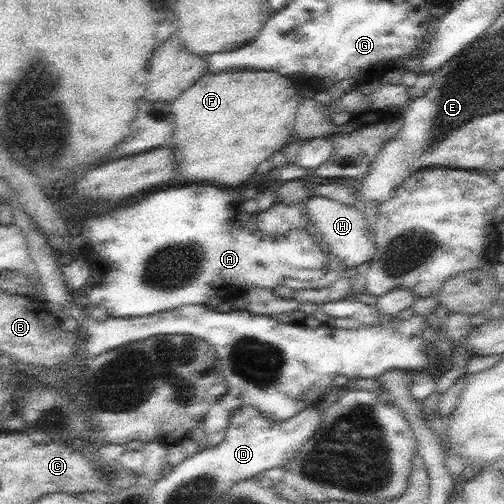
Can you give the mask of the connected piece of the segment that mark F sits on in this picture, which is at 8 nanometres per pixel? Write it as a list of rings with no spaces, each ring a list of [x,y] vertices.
[[[235,68],[202,75],[188,90],[185,90],[184,93],[180,94],[178,98],[175,98],[171,102],[175,131],[172,138],[167,140],[163,145],[175,146],[175,155],[179,162],[180,174],[182,174],[182,176],[176,178],[176,184],[182,184],[182,182],[210,183],[226,188],[236,188],[250,182],[249,179],[256,174],[256,168],[258,168],[264,160],[272,157],[274,154],[278,154],[278,152],[283,150],[285,146],[294,139],[293,130],[297,117],[297,110],[303,97],[304,89],[299,88],[293,78],[282,76],[280,73],[271,70]]]

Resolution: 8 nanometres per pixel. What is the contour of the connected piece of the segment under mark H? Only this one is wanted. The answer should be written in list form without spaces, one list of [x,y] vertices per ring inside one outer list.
[[[318,195],[310,197],[307,201],[308,216],[330,246],[332,253],[340,258],[346,268],[359,270],[367,267],[376,254],[376,242],[373,232],[368,232],[368,224],[364,217],[365,210],[360,206],[346,205],[344,200],[336,201]]]

